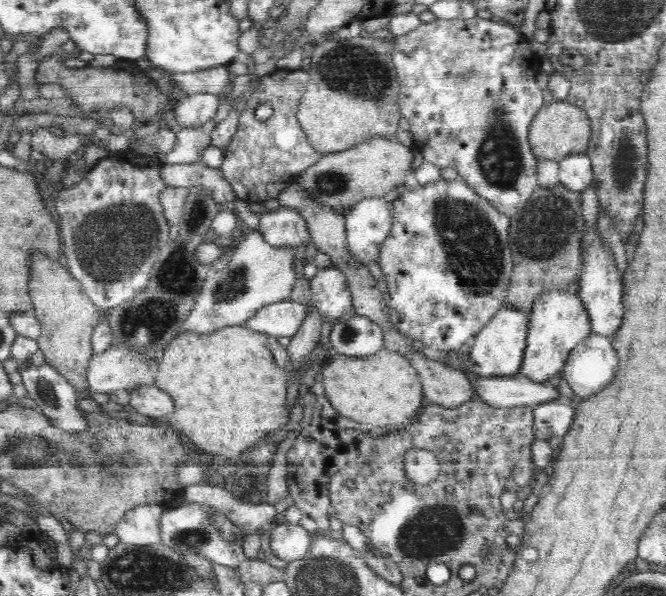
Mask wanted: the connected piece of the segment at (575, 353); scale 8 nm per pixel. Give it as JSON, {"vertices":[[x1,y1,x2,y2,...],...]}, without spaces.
{"vertices":[[590,333,580,344,577,344,568,355,563,366,563,377,573,390,576,401,584,400,600,392,615,377,619,365,617,352,607,336]]}

